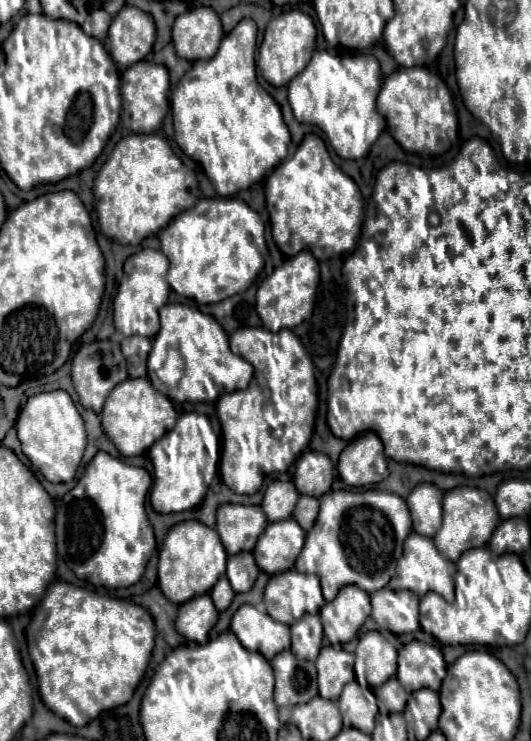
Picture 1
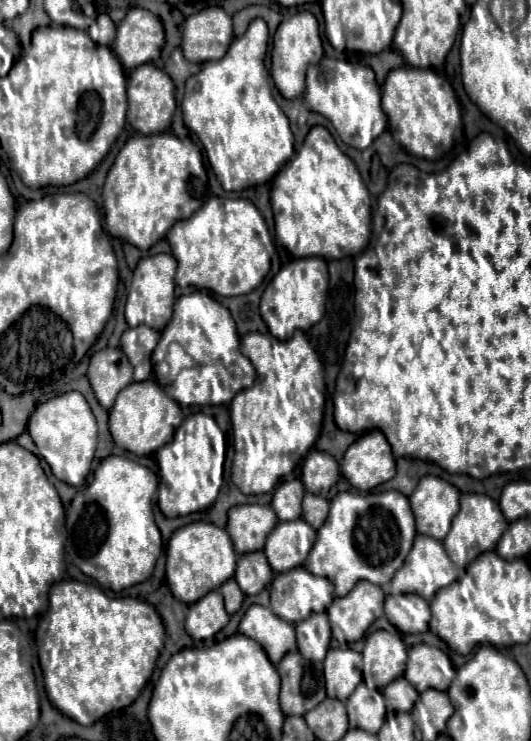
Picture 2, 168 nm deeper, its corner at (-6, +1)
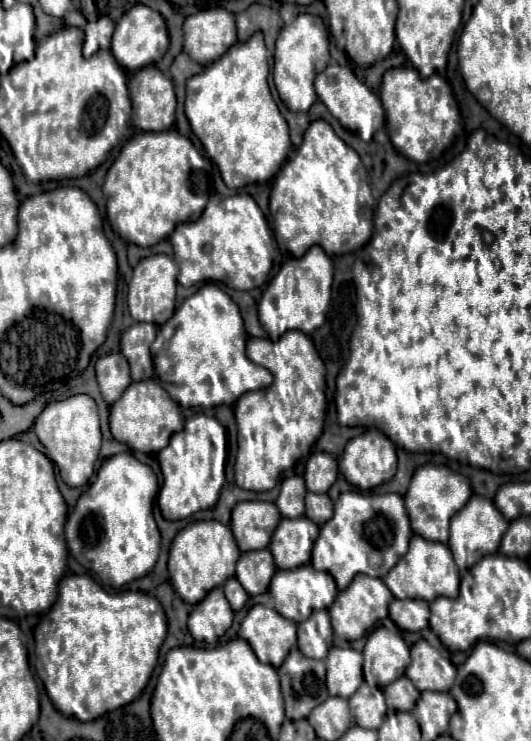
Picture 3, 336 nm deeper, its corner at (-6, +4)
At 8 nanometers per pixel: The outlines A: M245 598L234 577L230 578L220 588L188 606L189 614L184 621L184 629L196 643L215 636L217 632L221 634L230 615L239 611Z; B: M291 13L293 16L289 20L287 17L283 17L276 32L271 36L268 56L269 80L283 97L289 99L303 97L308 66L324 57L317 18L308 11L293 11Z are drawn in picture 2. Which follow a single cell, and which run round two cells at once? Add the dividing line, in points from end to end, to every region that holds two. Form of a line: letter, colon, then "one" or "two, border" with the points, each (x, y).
A: two, border (218, 589), (217, 591), (223, 599), (223, 606), (230, 614)
B: one

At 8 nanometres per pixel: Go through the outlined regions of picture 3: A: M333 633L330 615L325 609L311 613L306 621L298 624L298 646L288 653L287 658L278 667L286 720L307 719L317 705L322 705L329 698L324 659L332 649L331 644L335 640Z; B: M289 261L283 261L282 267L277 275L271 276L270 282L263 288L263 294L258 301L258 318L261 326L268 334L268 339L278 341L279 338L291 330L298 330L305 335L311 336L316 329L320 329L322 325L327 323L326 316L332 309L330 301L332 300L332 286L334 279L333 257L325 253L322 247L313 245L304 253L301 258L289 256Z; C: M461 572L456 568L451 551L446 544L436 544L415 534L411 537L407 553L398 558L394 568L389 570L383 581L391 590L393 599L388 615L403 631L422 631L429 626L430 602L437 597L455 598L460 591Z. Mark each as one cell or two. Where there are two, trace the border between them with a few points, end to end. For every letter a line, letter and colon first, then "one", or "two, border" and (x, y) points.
A: two, border (296, 647), (306, 656), (323, 660)
B: one
C: two, border (396, 598), (421, 598), (429, 602)

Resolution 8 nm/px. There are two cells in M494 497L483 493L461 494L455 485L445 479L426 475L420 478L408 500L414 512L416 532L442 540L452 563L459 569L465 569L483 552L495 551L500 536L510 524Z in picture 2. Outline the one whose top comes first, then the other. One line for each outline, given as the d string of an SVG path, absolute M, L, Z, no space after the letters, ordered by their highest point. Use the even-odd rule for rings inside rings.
M432 475L421 477L415 491L408 497L416 532L444 540L456 513L459 513L460 495L457 487L445 479Z
M466 492L460 495L460 509L456 513L455 519L451 524L451 529L442 544L449 555L452 563L455 563L459 569L465 569L471 561L477 556L487 551L495 551L496 544L500 540L500 536L506 532L508 528L508 520L503 515L502 509L499 507L495 496L483 493Z

